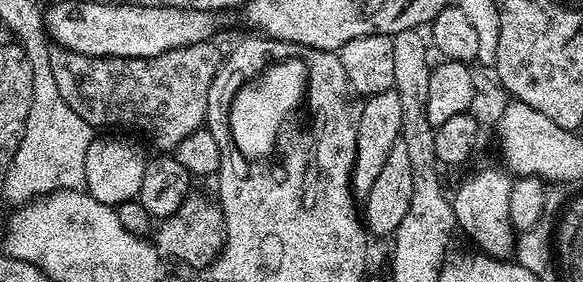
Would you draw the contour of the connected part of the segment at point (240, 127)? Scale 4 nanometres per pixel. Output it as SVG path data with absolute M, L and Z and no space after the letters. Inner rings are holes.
M285 57L274 62L267 68L254 76L237 91L235 98L229 107L228 132L231 133L234 150L250 161L259 161L261 157L267 156L275 147L277 137L283 123L290 117L291 113L304 102L308 90L308 71L305 63L299 57Z

